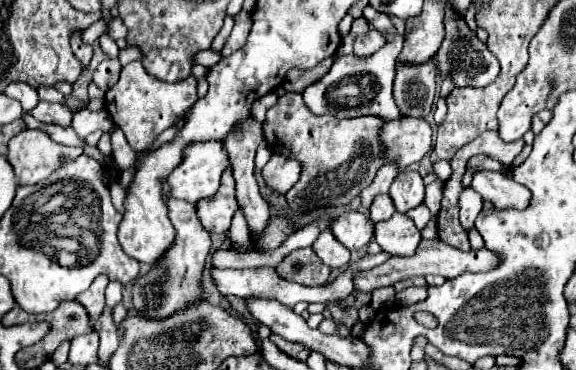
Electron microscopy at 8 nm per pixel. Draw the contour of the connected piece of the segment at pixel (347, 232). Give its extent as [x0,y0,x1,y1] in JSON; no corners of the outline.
[329,212,373,250]

